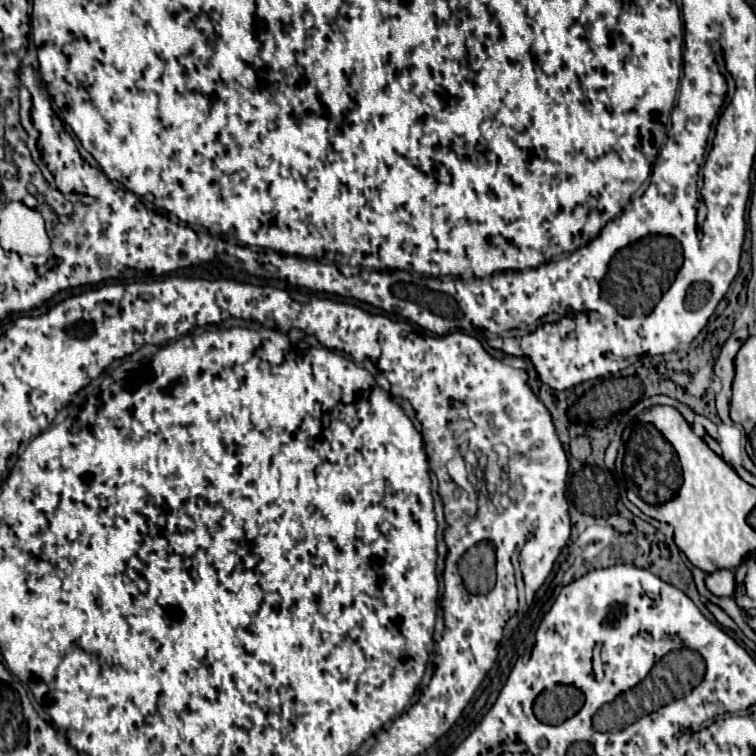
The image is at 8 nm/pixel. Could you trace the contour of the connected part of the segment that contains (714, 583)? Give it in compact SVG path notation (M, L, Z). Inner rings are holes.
M717 570L717 572L709 574L705 578L705 584L715 596L731 596L731 598L735 596L737 582L735 582L735 576L729 570Z

